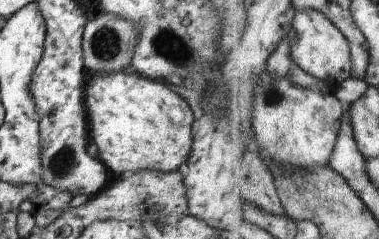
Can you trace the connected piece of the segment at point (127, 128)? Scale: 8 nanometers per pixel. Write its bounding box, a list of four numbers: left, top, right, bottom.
[83,69,193,174]

